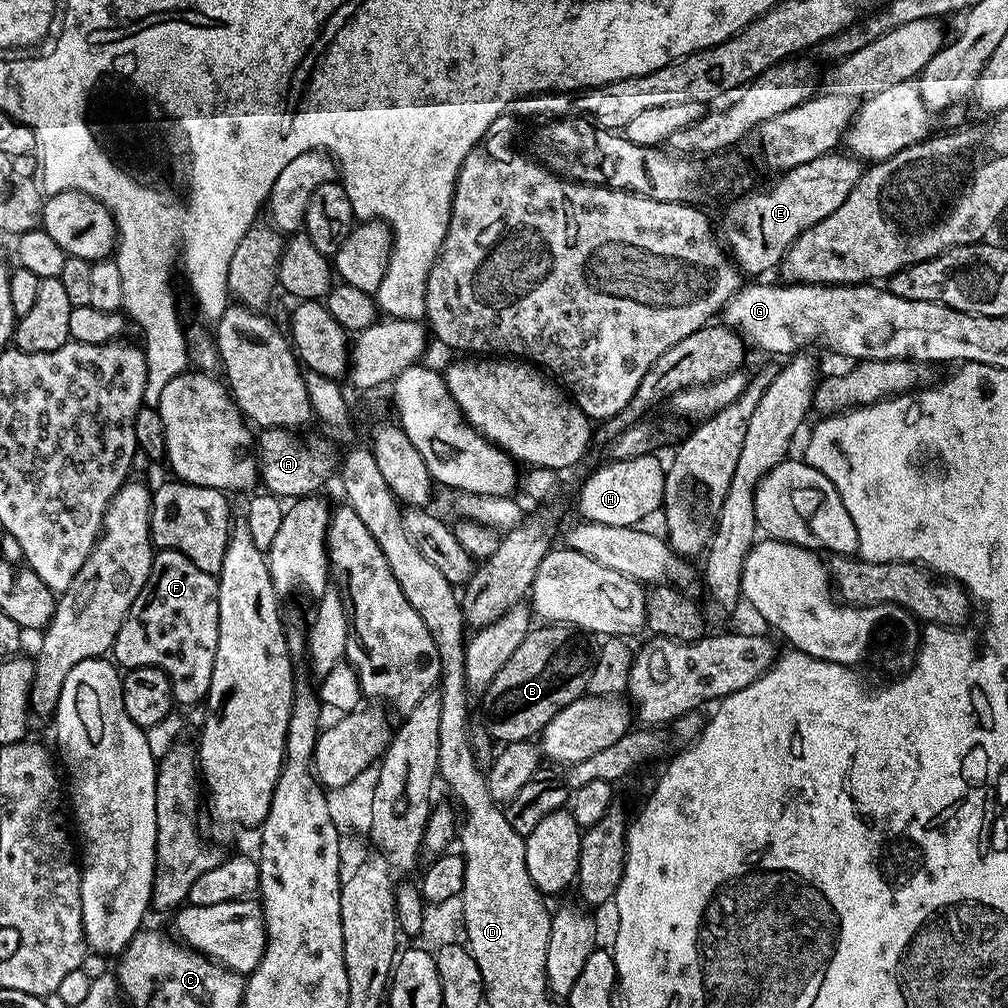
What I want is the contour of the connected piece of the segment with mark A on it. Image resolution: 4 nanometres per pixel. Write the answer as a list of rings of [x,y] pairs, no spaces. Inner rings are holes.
[[[266,428],[259,433],[260,437],[255,437],[254,440],[254,455],[258,465],[258,480],[259,483],[267,491],[279,498],[303,498],[319,493],[320,487],[327,482],[328,479],[333,479],[334,473],[338,468],[338,452],[336,456],[337,445],[333,443],[327,435],[324,436],[308,436],[305,440],[299,440],[299,435],[293,434],[286,428]]]

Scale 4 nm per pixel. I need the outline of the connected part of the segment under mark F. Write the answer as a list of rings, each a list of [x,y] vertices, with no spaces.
[[[159,549],[152,557],[150,578],[134,598],[134,606],[126,614],[112,643],[111,659],[121,669],[160,668],[170,678],[172,698],[177,705],[196,704],[207,697],[210,678],[214,674],[214,654],[218,650],[218,586],[219,579],[206,570],[198,570],[186,554]]]

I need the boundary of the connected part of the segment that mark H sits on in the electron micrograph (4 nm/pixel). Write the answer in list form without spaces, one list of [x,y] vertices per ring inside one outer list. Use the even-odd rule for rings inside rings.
[[[655,453],[636,456],[636,458],[608,460],[606,464],[596,469],[588,478],[583,479],[577,493],[578,494],[578,512],[583,521],[602,522],[608,526],[626,526],[635,527],[644,518],[650,514],[656,513],[663,507],[665,490],[665,465],[657,459]]]

